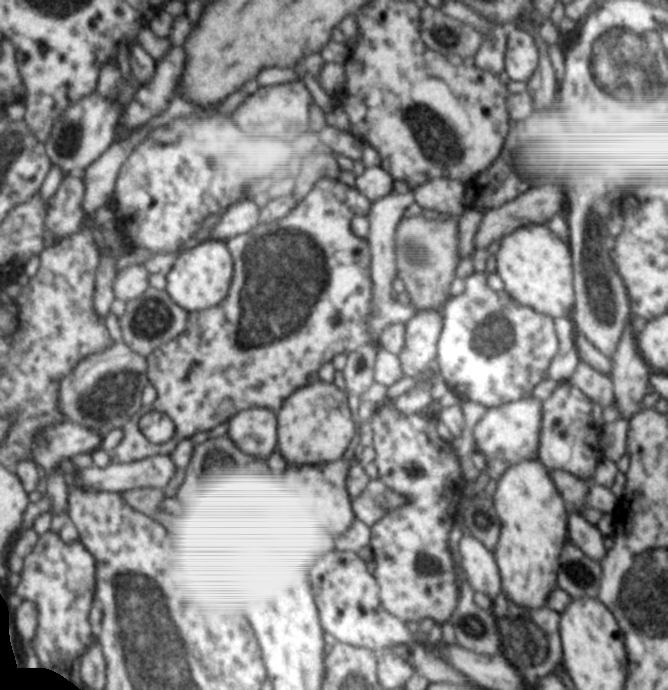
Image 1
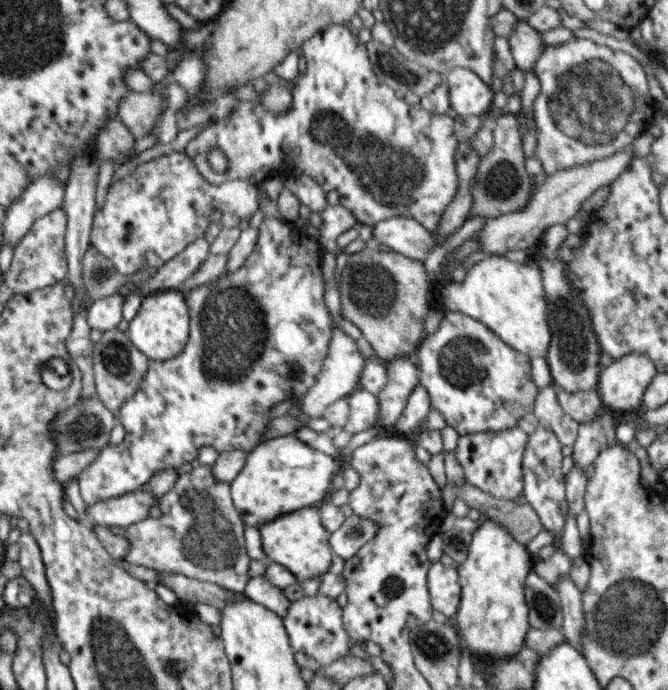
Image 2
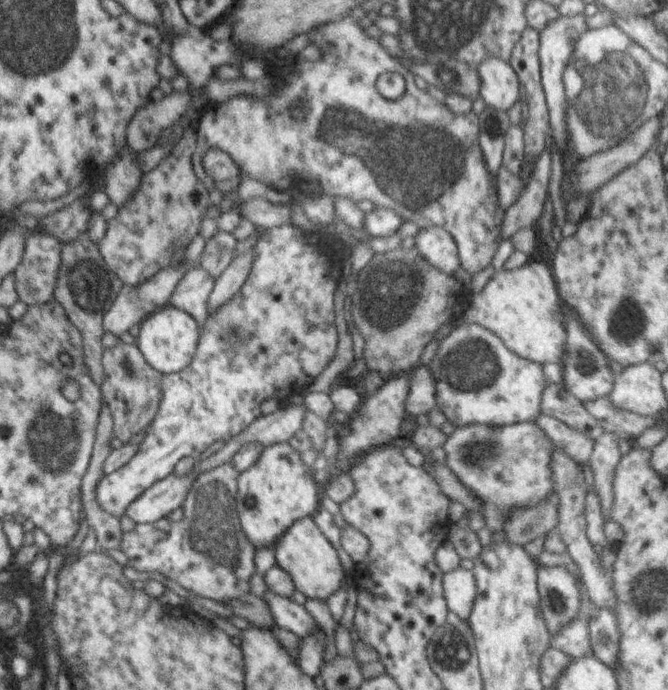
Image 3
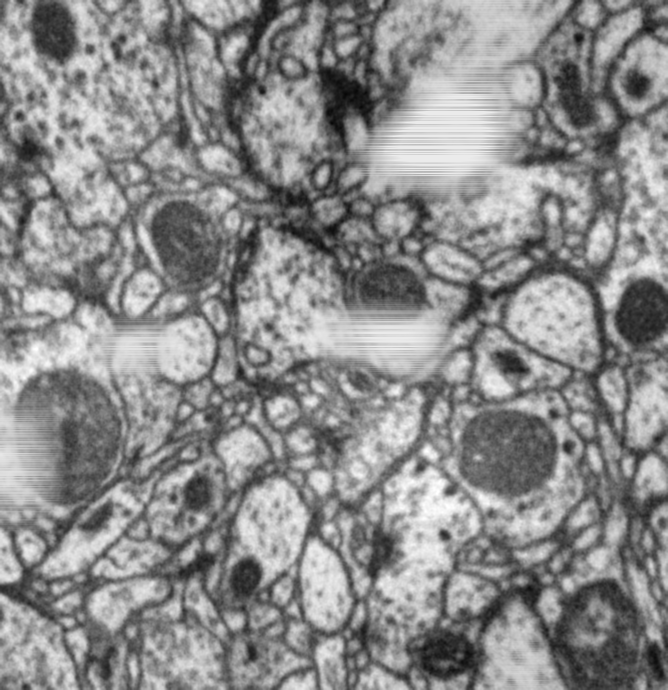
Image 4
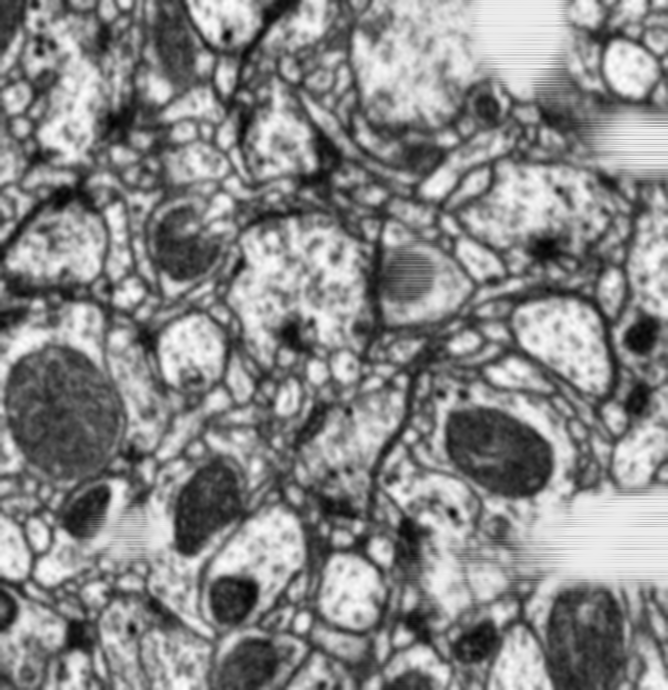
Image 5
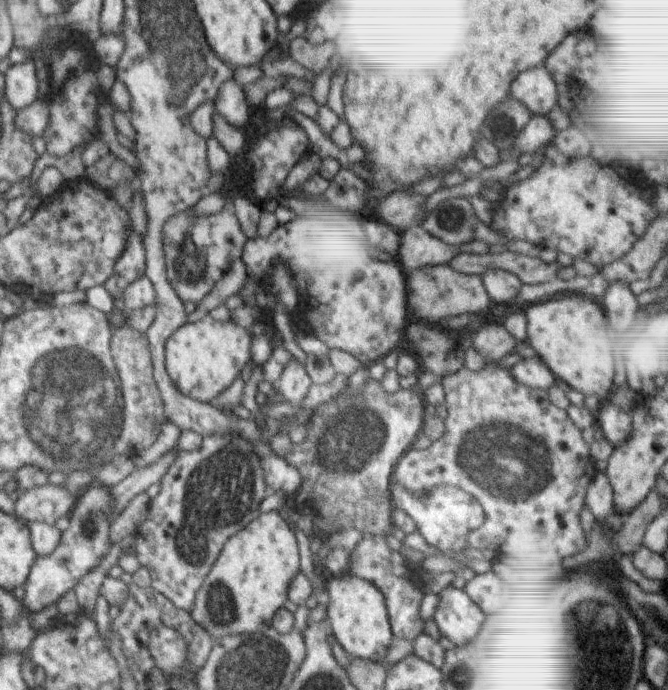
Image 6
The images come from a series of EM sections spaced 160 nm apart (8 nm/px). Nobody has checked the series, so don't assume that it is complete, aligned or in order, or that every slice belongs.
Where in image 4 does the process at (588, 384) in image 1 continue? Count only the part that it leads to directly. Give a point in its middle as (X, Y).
(582, 394)

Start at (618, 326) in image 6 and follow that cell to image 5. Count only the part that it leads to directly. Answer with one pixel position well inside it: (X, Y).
(612, 292)

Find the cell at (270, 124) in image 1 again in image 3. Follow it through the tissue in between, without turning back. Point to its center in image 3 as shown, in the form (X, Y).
(411, 153)

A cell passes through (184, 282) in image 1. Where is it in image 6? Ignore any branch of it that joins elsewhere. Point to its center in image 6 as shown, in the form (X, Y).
(203, 358)

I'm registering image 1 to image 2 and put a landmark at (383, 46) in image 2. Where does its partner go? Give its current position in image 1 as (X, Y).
(440, 12)

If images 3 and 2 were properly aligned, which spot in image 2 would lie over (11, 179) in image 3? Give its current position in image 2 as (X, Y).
(19, 175)

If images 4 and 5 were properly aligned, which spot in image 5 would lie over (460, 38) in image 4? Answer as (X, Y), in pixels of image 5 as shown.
(445, 28)

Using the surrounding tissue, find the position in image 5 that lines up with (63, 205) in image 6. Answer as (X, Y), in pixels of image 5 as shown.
(62, 211)

